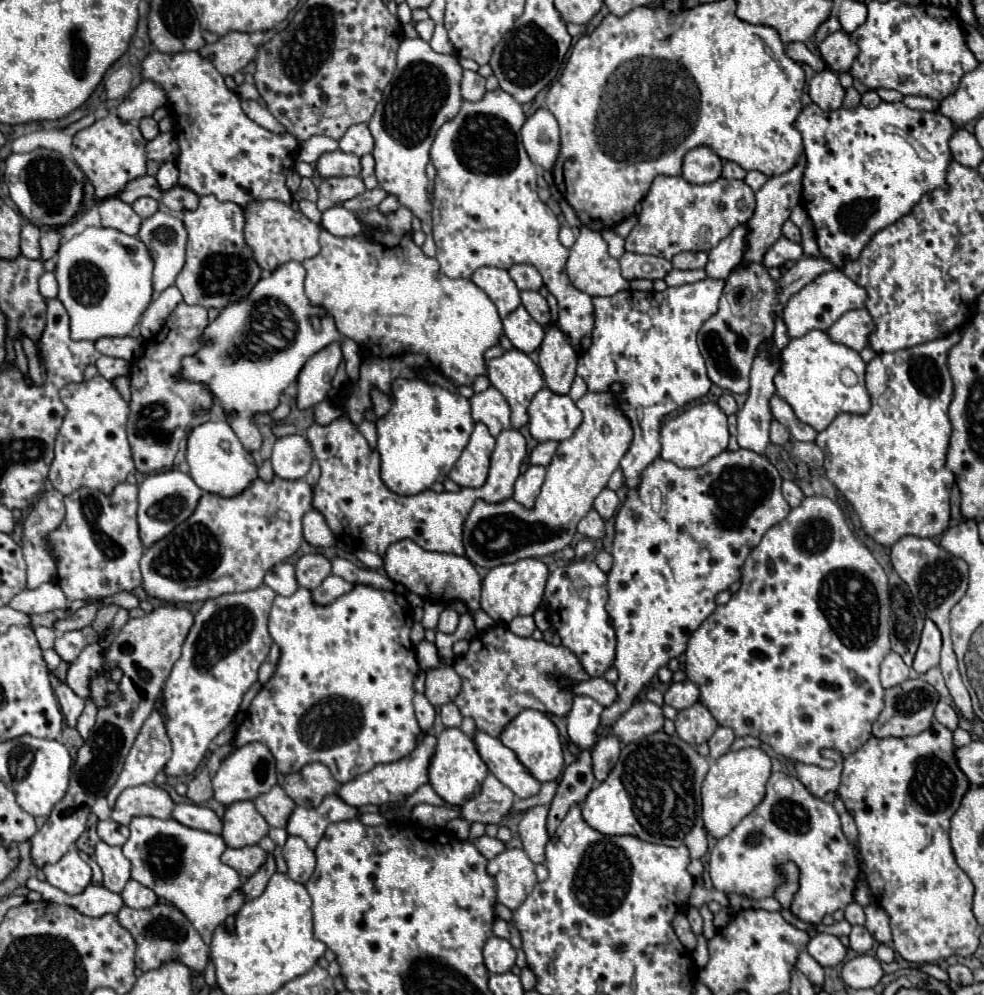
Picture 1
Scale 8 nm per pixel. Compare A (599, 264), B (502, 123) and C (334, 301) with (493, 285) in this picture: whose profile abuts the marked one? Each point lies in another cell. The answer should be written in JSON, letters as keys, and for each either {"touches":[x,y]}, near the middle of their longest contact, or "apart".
{"A":"apart","B":{"touches":[491,266]},"C":{"touches":[488,297]}}

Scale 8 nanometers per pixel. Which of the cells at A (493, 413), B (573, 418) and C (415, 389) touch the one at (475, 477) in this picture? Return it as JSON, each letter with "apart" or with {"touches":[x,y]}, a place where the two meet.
{"A":{"touches":[487,428]},"B":"apart","C":{"touches":[462,450]}}

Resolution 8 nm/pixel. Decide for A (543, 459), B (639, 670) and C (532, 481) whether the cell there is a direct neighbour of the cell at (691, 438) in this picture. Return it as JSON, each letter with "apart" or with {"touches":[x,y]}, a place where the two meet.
{"A":"apart","B":{"touches":[691,468]},"C":"apart"}

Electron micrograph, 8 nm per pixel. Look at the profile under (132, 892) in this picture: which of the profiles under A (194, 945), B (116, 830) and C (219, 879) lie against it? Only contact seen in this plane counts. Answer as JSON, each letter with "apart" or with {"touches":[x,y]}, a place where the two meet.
{"A":{"touches":[140,908]},"B":"apart","C":{"touches":[146,887]}}

